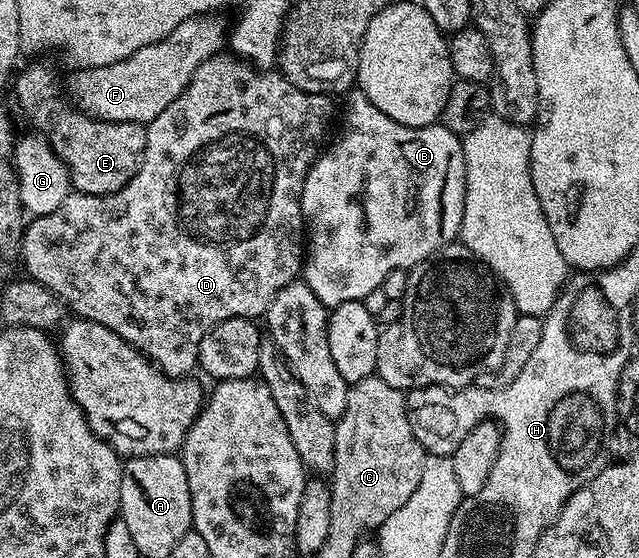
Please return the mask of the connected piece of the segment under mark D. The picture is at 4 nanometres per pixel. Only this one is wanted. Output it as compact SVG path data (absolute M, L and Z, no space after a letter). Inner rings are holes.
M236 56L225 57L209 58L199 64L187 88L183 88L183 92L179 92L179 96L175 96L175 100L171 100L171 104L167 104L167 108L163 108L163 112L159 112L159 116L148 123L141 167L123 189L116 190L114 194L69 193L63 204L55 208L55 212L36 215L24 227L19 247L19 257L25 261L24 273L30 279L60 298L76 317L103 324L103 328L111 328L115 336L134 346L169 378L183 378L198 369L199 344L203 336L211 332L211 328L215 328L215 324L223 324L223 320L232 318L260 319L268 310L271 300L275 300L279 288L298 281L303 270L303 180L326 141L325 129L328 128L329 117L333 114L333 106L329 103L332 102L330 95L312 94L291 84L280 73L269 74L273 72L258 68Z

